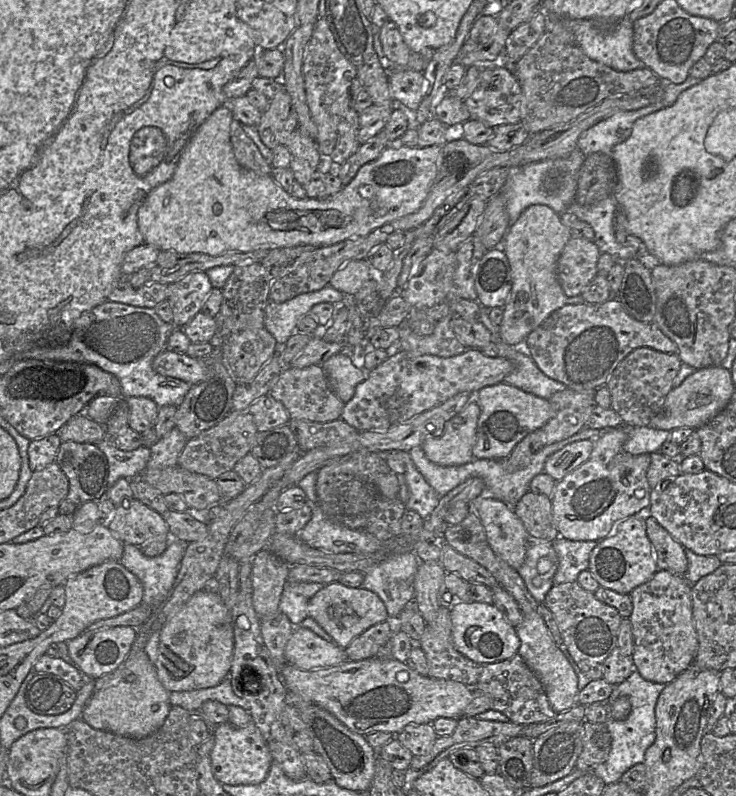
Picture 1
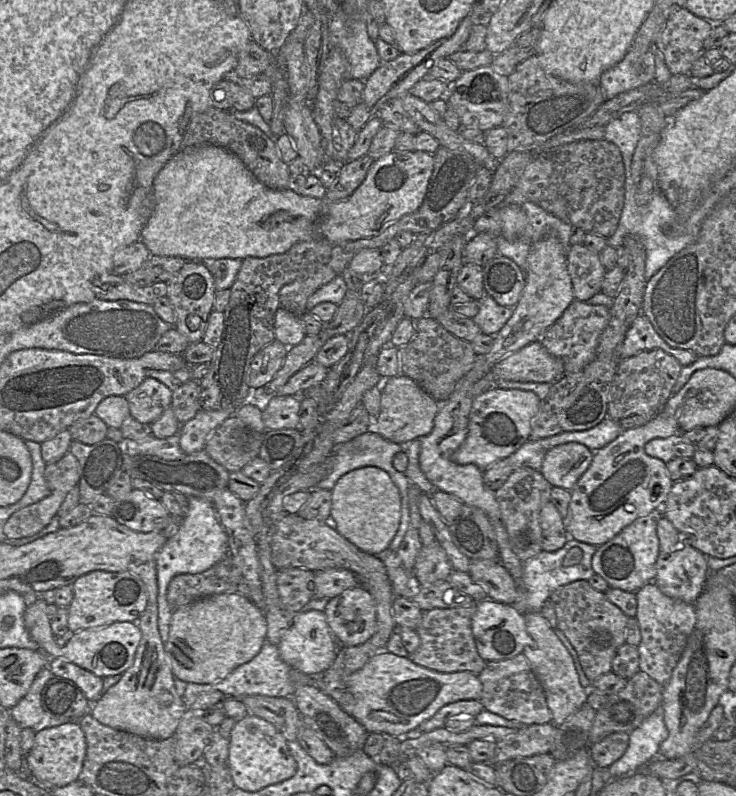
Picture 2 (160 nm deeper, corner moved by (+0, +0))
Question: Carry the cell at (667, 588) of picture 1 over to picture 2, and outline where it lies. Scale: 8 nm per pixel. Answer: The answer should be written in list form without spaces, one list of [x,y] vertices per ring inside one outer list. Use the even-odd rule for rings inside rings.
[[[654,581],[642,586],[635,592],[635,595],[637,599],[635,618],[638,621],[641,634],[641,641],[637,646],[639,669],[665,686],[671,678],[672,671],[694,629],[696,623],[694,604],[688,604],[664,595]]]

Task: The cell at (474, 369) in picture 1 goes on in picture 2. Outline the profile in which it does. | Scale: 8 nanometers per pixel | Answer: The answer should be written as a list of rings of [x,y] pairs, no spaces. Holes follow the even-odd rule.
[[[535,341],[502,358],[493,366],[492,371],[498,376],[498,381],[555,383],[564,376],[564,363],[562,359],[551,355],[540,341]]]

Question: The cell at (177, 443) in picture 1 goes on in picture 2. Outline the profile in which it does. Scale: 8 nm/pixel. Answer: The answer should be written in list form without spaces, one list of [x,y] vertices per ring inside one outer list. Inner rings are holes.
[[[227,407],[221,410],[200,409],[193,418],[181,424],[180,448],[185,454],[191,454],[204,448],[209,433],[218,427],[225,419],[234,415],[237,407]]]

